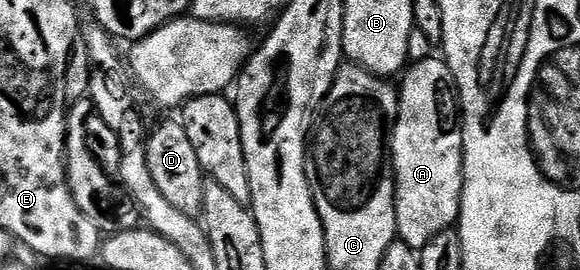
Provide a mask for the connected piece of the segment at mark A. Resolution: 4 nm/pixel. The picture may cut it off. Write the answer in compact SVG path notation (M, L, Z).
M432 56L421 60L420 62L411 62L401 81L403 86L398 87L399 92L399 115L395 121L394 127L389 139L389 153L391 156L391 165L395 171L395 211L397 212L397 238L398 241L404 242L409 248L417 252L433 240L441 232L452 229L459 221L459 209L461 208L461 196L463 195L463 123L461 121L461 107L459 105L459 96L455 89L455 77L446 61L442 57Z

